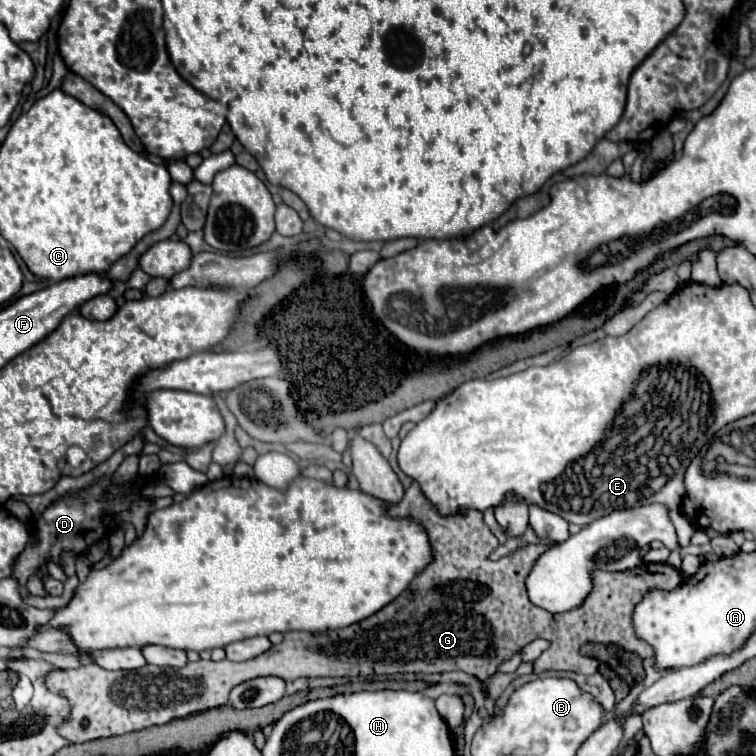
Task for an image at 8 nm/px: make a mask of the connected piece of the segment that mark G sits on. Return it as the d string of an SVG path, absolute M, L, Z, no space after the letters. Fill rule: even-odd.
M416 483L410 485L400 505L390 507L390 515L392 519L412 519L422 525L430 539L432 561L410 581L402 595L368 619L326 633L288 631L282 643L244 663L228 659L198 661L182 669L144 665L138 671L108 671L96 663L86 663L78 669L54 669L46 673L44 683L50 691L68 699L70 705L70 715L56 731L70 743L84 743L164 725L172 719L222 707L228 703L228 693L234 685L264 675L292 681L298 677L464 671L484 683L498 673L504 661L512 659L534 639L550 641L550 649L536 659L534 673L574 671L594 675L600 669L600 661L580 655L580 645L602 643L620 647L622 643L624 651L632 651L642 659L652 657L650 645L634 637L632 609L646 589L676 589L682 583L682 573L668 563L644 563L628 571L594 573L594 593L586 599L586 605L570 613L552 615L530 605L524 587L526 573L530 573L542 549L548 549L548 543L528 545L500 561L490 561L488 555L494 543L482 545L478 537L480 531L488 531L482 513L470 511L464 517L438 517ZM82 719L88 719L86 729L80 725Z

